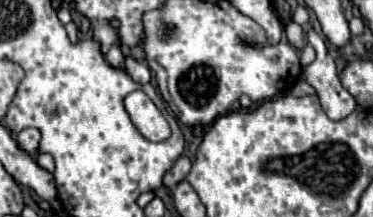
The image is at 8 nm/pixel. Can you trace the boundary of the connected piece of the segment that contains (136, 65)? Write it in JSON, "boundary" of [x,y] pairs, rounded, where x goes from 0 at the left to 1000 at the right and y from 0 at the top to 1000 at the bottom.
{"boundary":[[[340,263],[340,281],[335,281],[335,318],[340,318],[340,336],[351,346],[351,364],[362,373],[362,382],[399,382],[405,373],[405,327],[399,327],[399,309],[394,300],[378,300],[373,281],[362,281],[357,263]]]}

